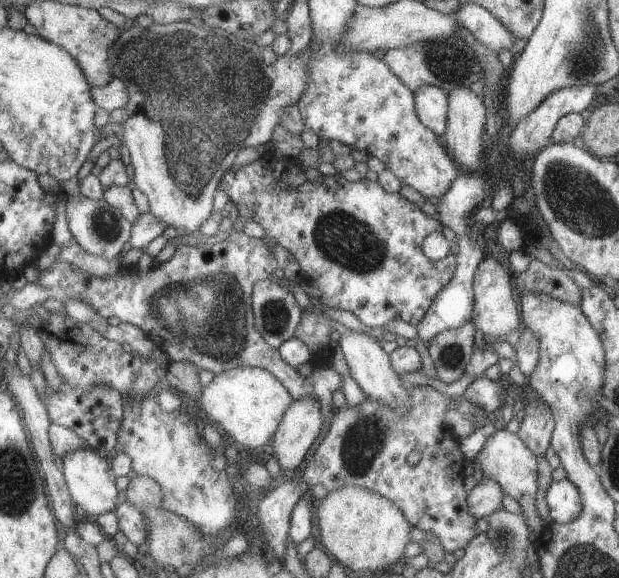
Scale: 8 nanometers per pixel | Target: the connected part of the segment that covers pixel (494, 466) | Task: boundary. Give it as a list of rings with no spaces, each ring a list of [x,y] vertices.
[[[502,429],[502,431],[494,431],[485,441],[483,441],[482,449],[478,451],[476,458],[477,467],[480,467],[483,477],[492,477],[498,487],[506,496],[518,502],[524,516],[527,518],[528,528],[534,531],[536,539],[539,538],[540,533],[546,527],[545,524],[540,523],[540,518],[537,515],[536,507],[536,457],[534,453],[530,453],[530,449],[520,441],[517,433],[510,433]]]

